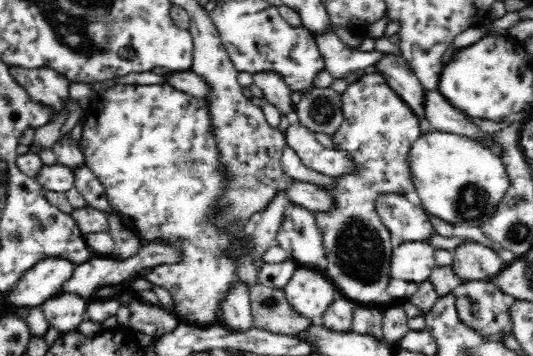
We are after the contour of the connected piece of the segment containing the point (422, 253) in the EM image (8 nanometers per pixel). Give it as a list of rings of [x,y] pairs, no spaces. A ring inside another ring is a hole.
[[[427,241],[403,242],[399,247],[392,249],[392,278],[421,284],[428,281],[435,266],[435,248]]]

